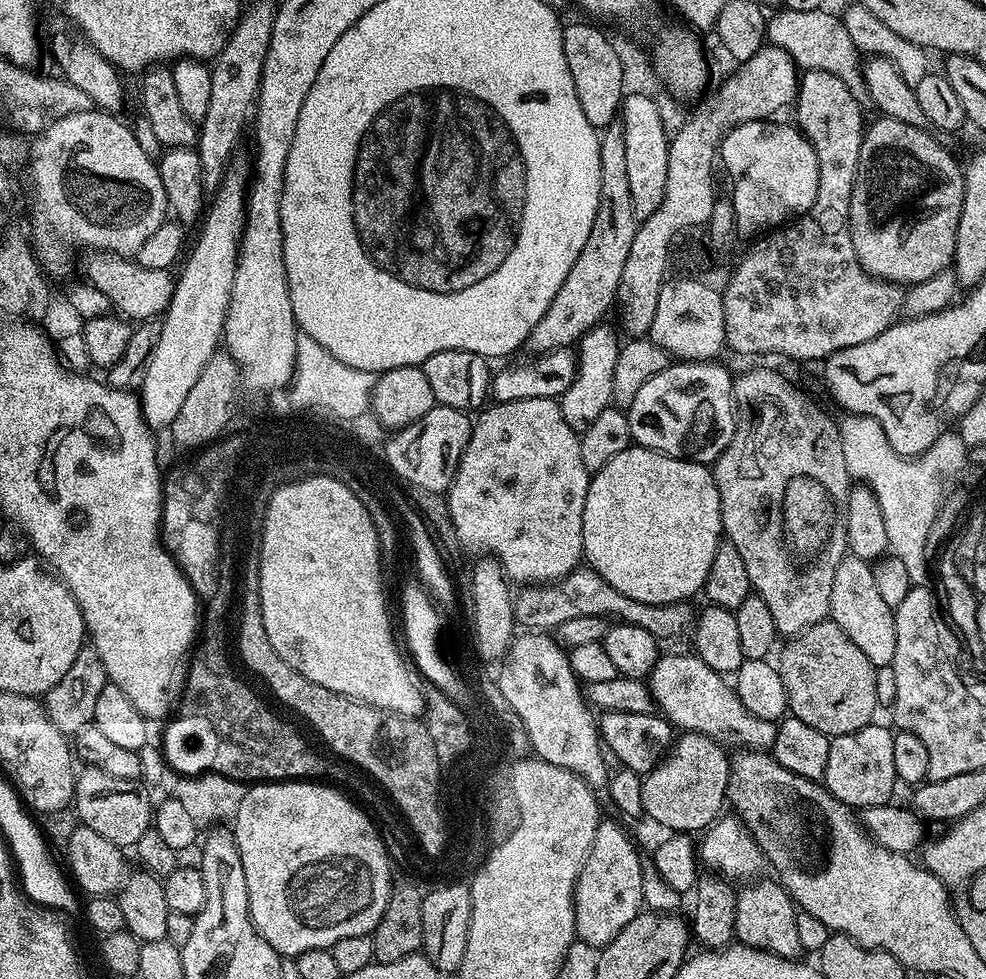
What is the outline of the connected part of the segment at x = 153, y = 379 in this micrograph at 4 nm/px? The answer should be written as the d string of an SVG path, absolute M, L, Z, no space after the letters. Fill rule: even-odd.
M237 166L229 167L224 176L224 182L216 189L210 200L210 207L203 213L202 223L199 225L200 237L196 245L187 253L183 261L184 269L180 276L175 277L172 297L168 303L168 310L159 321L161 337L158 344L150 353L147 364L144 366L144 380L138 389L140 408L144 411L144 420L153 430L171 429L174 418L178 418L178 410L182 410L182 402L190 395L194 382L198 382L198 374L202 374L202 366L210 362L214 354L214 345L224 335L224 319L230 302L230 290L234 286L236 273L236 259L240 249L240 235L244 232L244 209L246 207L246 172Z

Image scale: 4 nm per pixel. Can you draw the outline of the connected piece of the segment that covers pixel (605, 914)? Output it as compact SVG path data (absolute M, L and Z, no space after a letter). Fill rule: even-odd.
M608 818L601 819L598 830L594 834L594 842L588 851L586 862L580 871L580 877L576 879L576 893L572 895L572 901L576 907L576 934L579 943L589 944L593 950L599 950L613 940L644 908L642 898L642 857L636 853L632 840Z

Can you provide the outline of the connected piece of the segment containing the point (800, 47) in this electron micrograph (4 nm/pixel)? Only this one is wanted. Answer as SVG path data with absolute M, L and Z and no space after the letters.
M782 8L779 11L773 17L771 15L765 23L767 41L773 47L790 54L799 69L823 70L841 78L855 100L865 103L868 100L868 91L865 88L862 60L848 35L843 19L828 13L824 8L814 11L790 11Z

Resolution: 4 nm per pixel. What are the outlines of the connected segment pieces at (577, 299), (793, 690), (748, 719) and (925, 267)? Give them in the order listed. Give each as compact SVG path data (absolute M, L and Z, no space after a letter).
M619 118L612 120L599 133L600 137L600 189L598 190L598 210L594 214L594 226L590 226L590 234L586 238L586 246L578 254L578 258L574 262L574 266L570 266L570 274L566 274L566 282L562 282L562 286L558 290L558 294L554 294L554 302L550 302L550 306L546 310L546 314L542 314L542 318L534 326L534 330L528 336L526 341L527 347L533 348L533 353L543 354L545 352L552 352L555 348L562 348L565 346L572 346L579 341L580 337L585 336L589 330L595 328L597 324L605 319L604 315L608 312L608 307L613 307L616 304L616 291L622 282L622 270L626 267L626 258L630 255L630 246L636 237L636 229L638 221L634 214L634 198L630 198L630 181L626 174L626 136L624 134L624 127Z
M829 618L799 632L785 644L788 645L778 659L778 667L786 686L788 712L791 715L806 722L806 726L814 726L814 730L822 730L822 734L830 738L854 734L854 730L862 730L867 724L873 723L875 716L872 715L878 711L878 693L874 687L877 668L870 662L870 658L866 658L866 654L862 654L862 650L858 650L858 646L854 646L854 642L850 642L850 638L846 638L846 630L842 630L842 626Z
M695 654L689 656L661 655L646 677L652 691L653 705L669 724L687 732L706 735L721 746L740 744L741 749L768 750L777 737L777 723L762 718L752 718L750 710L734 698L731 683L724 684L725 677L715 672Z
M886 115L876 119L880 120L873 124L871 121L864 130L850 198L848 225L854 242L854 254L862 270L877 280L901 286L921 284L953 263L958 218L962 214L964 175L958 160L956 164L955 158L935 140L937 137L931 131L898 122Z

